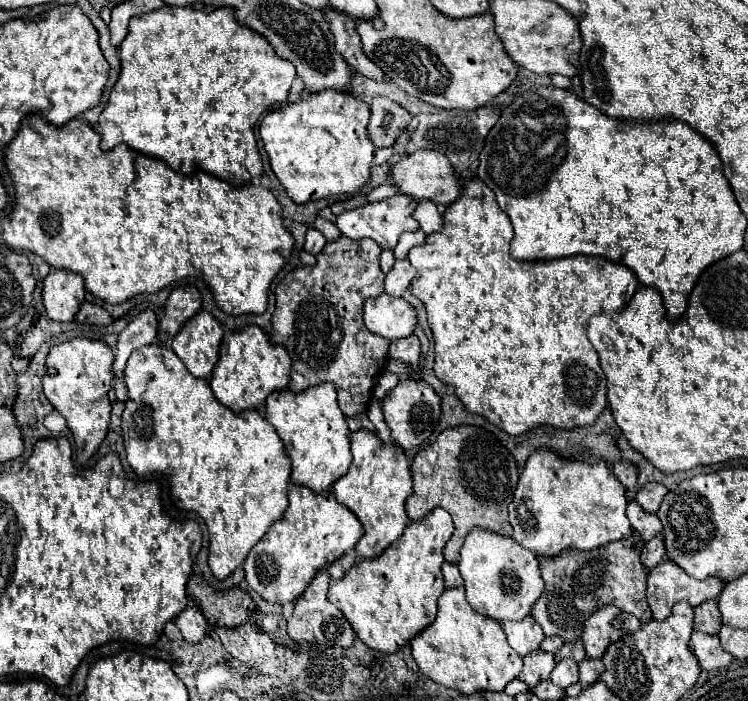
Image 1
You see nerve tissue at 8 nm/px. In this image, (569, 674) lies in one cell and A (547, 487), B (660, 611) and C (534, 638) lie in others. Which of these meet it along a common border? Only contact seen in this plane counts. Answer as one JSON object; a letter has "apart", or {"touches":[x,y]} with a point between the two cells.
{"A":"apart","B":"apart","C":"apart"}

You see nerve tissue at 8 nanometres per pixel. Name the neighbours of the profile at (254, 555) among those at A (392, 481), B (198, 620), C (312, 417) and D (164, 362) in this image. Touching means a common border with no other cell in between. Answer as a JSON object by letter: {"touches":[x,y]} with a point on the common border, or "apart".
{"A":{"touches":[353,513]},"B":"apart","C":{"touches":[310,488]},"D":{"touches":[270,525]}}

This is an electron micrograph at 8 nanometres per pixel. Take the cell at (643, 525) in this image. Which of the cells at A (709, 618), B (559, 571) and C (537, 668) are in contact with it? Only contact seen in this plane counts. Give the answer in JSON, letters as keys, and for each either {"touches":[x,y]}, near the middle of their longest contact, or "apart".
{"A":"apart","B":{"touches":[638,534]},"C":"apart"}

